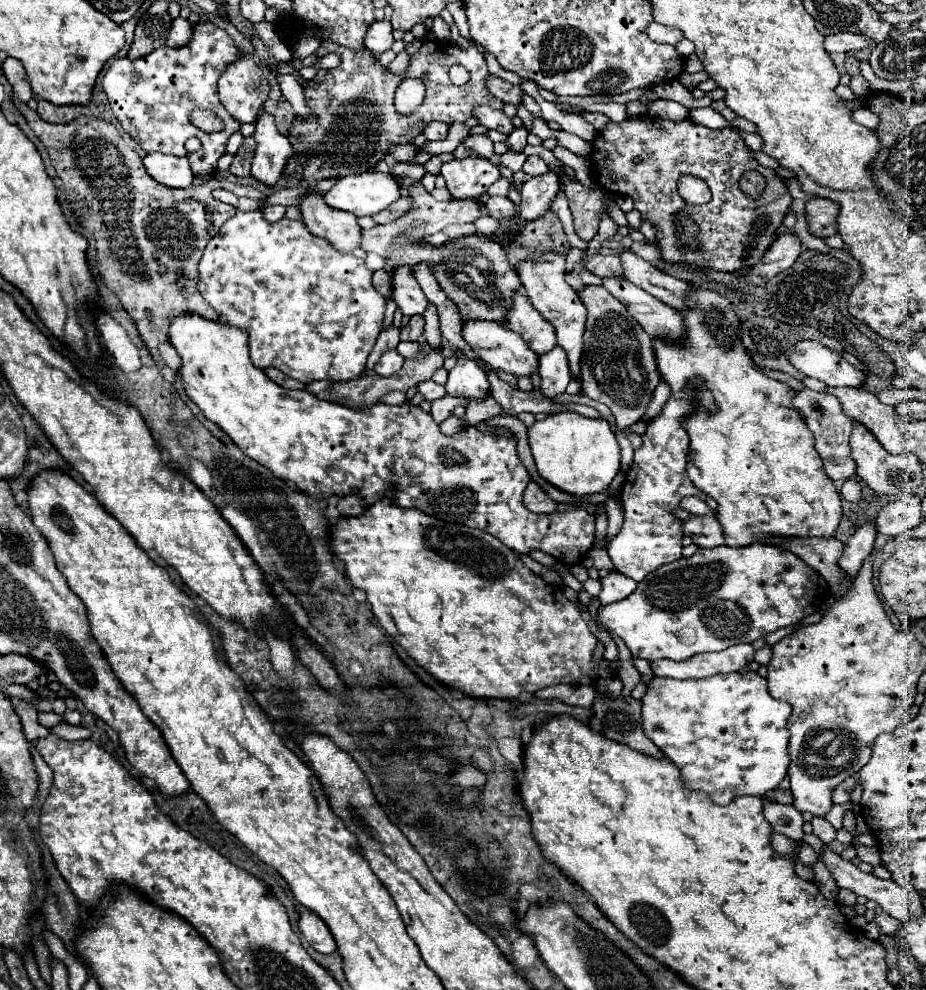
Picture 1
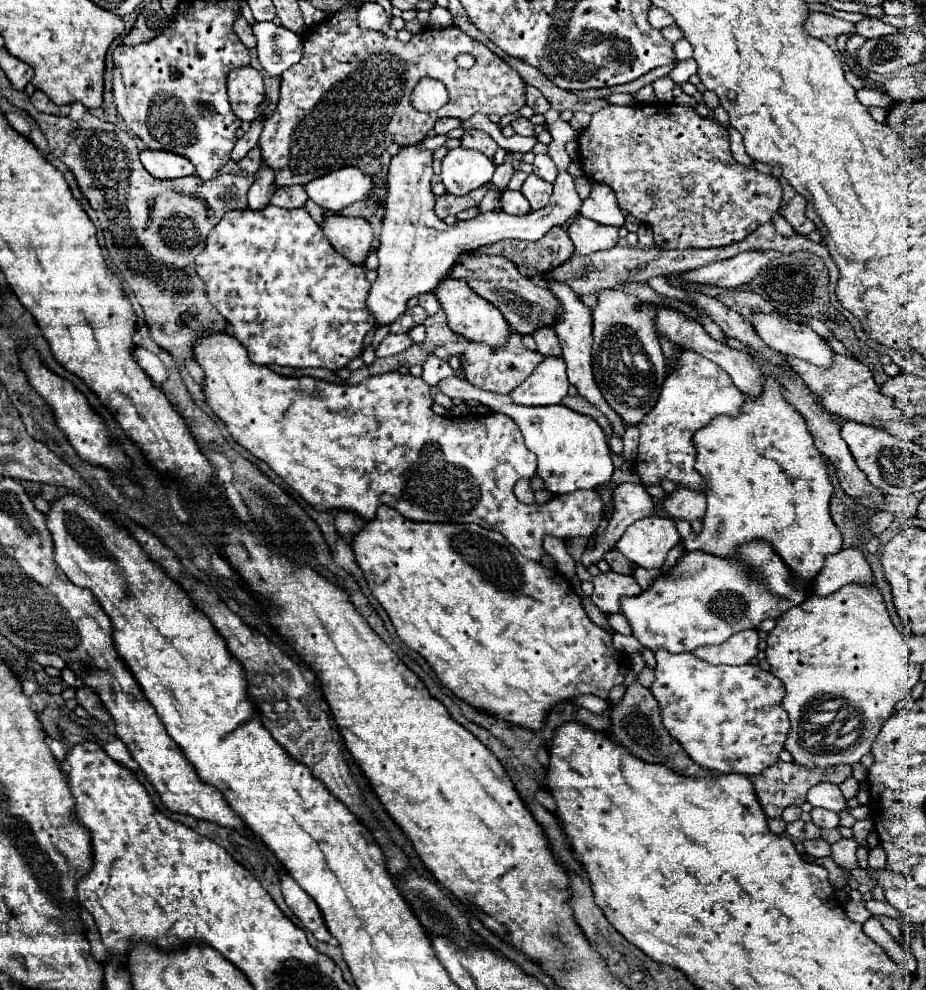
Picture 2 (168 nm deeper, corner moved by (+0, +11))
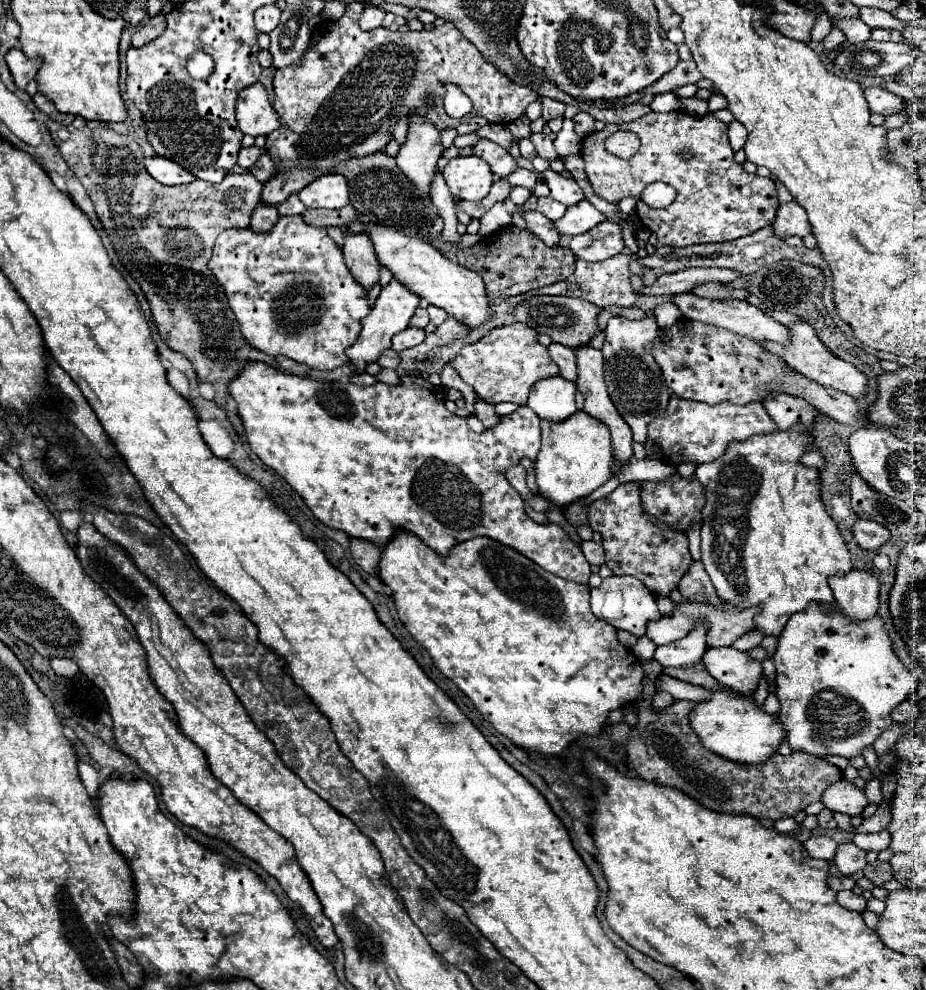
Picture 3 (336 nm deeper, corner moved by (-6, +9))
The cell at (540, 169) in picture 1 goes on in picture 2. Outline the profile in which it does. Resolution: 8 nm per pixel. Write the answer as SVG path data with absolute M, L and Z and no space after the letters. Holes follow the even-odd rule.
M536 155L536 159L534 159L534 173L538 177L542 177L544 181L554 183L554 179L556 179L556 165L550 159L550 155Z

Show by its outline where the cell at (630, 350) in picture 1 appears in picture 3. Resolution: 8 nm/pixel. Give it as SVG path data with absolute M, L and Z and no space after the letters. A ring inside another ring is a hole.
M646 315L640 321L630 321L622 317L612 317L606 325L606 341L602 347L604 353L604 369L606 383L612 403L618 407L622 419L630 425L636 443L646 443L648 439L648 423L666 411L672 391L664 383L662 371L656 365L650 349L652 339L658 335L658 323L654 315Z

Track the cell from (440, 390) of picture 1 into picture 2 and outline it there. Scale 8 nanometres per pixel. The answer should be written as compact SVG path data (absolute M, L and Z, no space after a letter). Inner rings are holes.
M446 377L438 383L438 389L448 397L460 397L462 401L478 401L492 411L510 415L526 439L526 447L538 457L538 475L544 479L544 485L554 495L572 493L578 489L594 489L610 481L614 473L612 453L606 441L604 429L588 415L580 415L564 405L546 405L546 407L526 407L514 405L506 395L482 391L458 377Z

